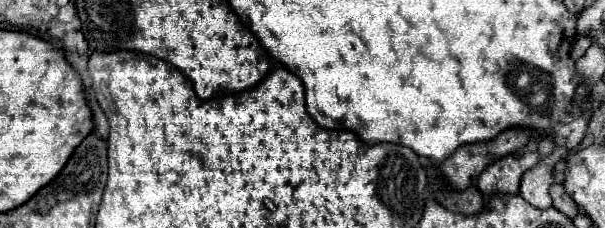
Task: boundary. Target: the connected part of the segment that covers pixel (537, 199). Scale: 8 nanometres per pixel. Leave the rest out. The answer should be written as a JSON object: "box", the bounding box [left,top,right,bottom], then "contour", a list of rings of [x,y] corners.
{"box":[519,148,567,210],"contour":[[[555,148],[547,158],[541,158],[535,168],[531,168],[531,170],[527,170],[527,174],[523,174],[519,194],[531,206],[535,206],[539,210],[547,210],[553,206],[551,196],[549,196],[549,186],[553,184],[553,168],[565,156],[567,156],[565,148]]]}

